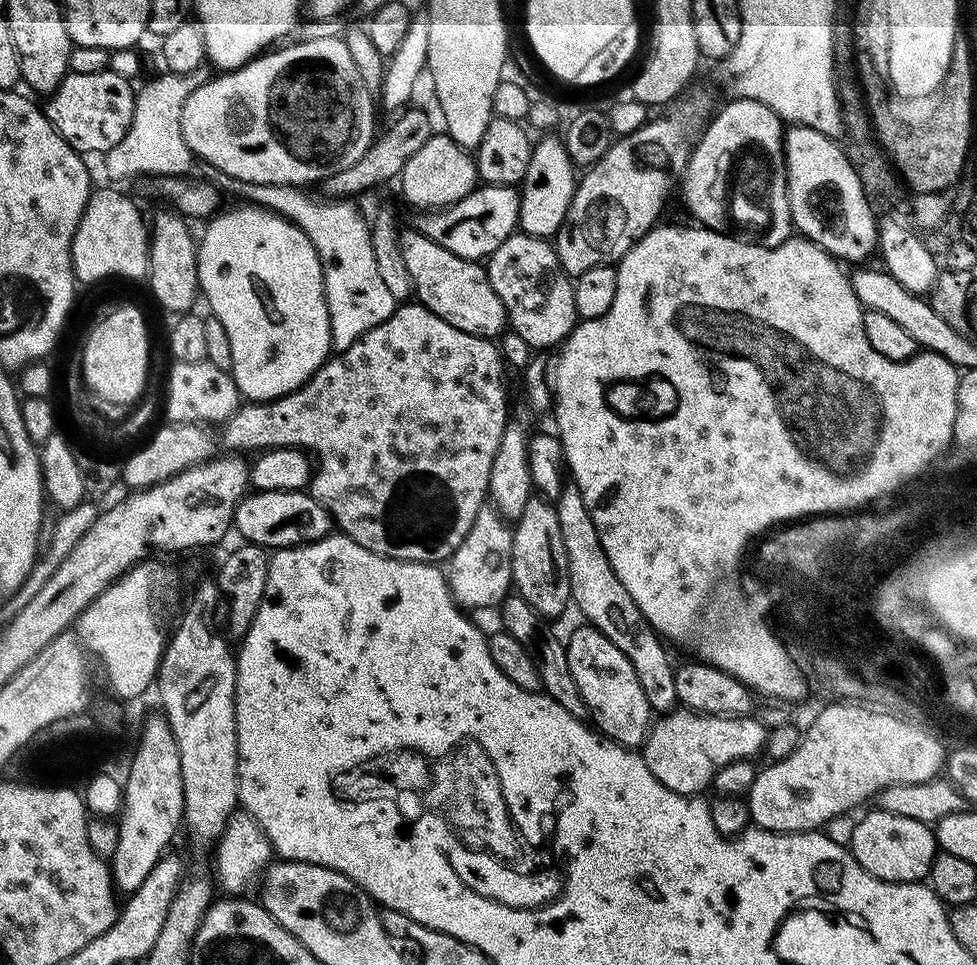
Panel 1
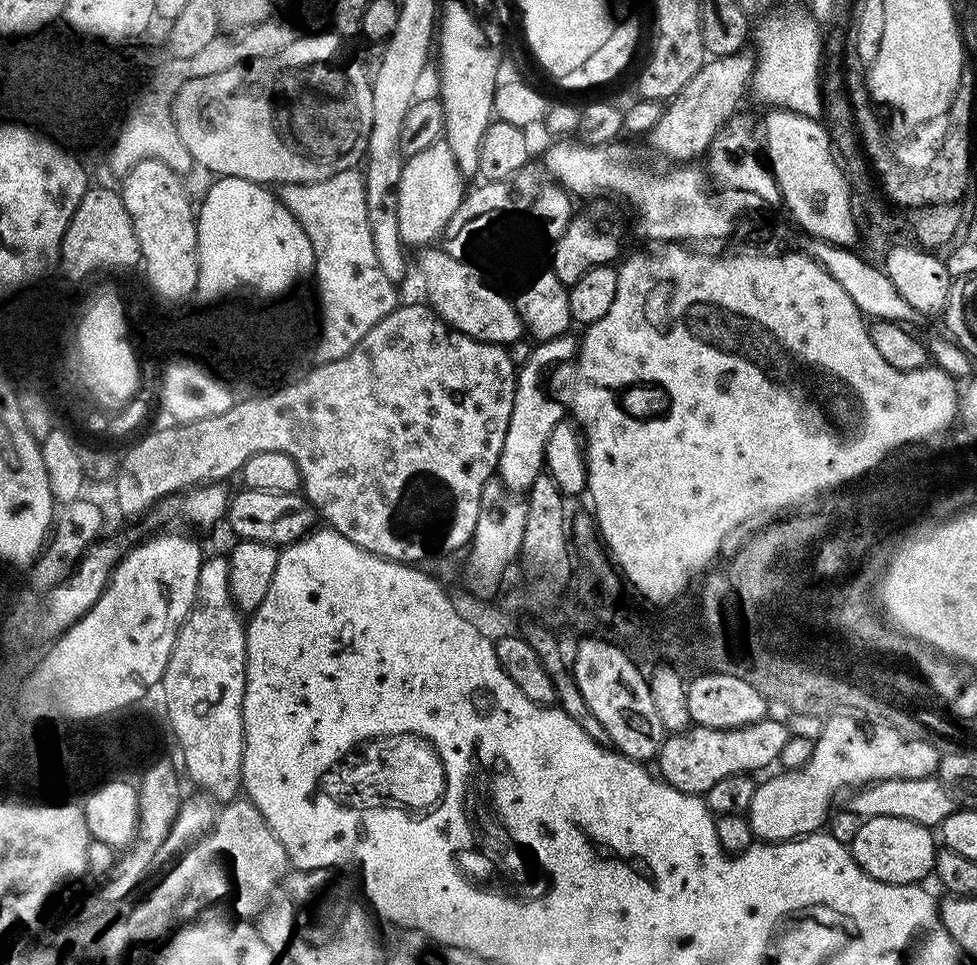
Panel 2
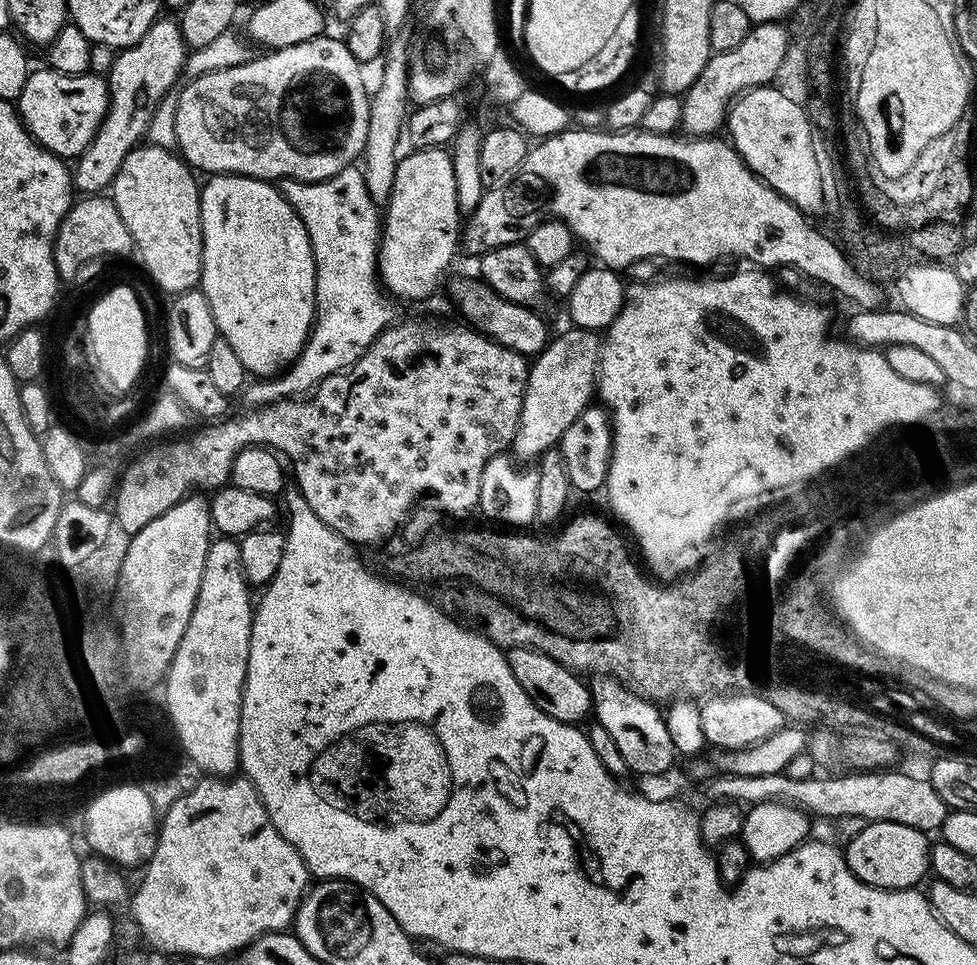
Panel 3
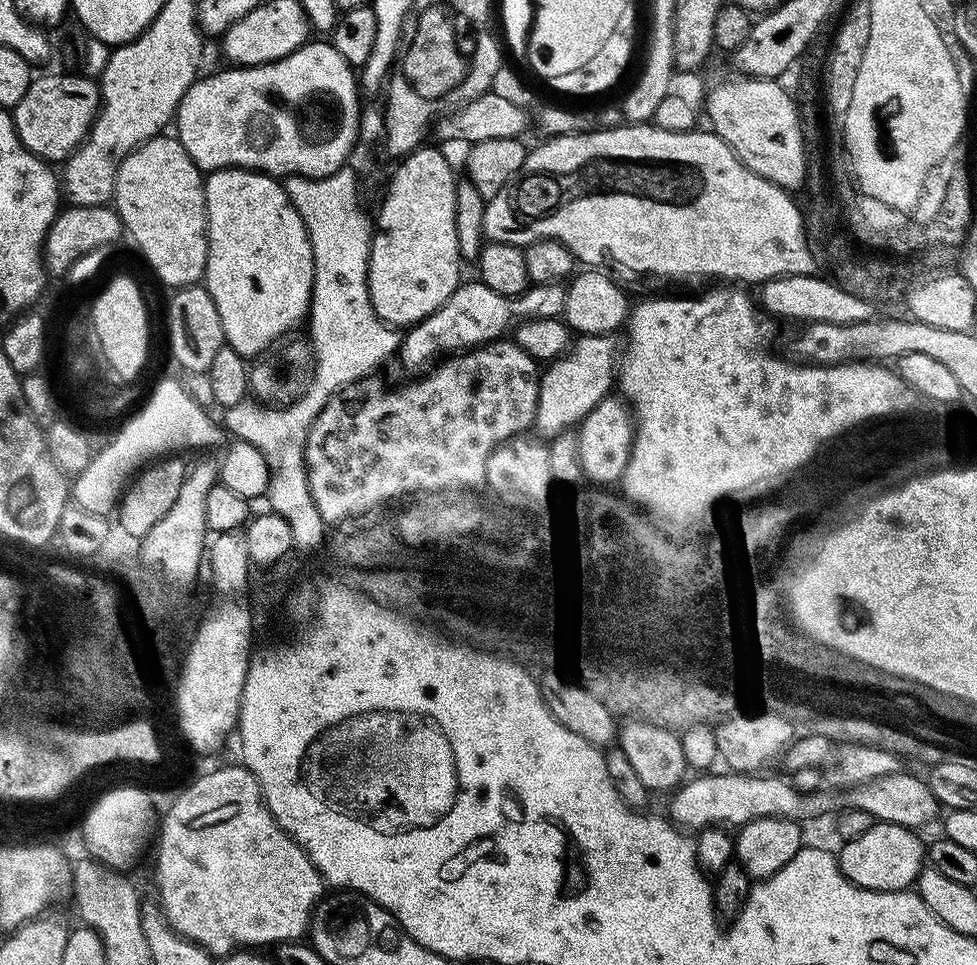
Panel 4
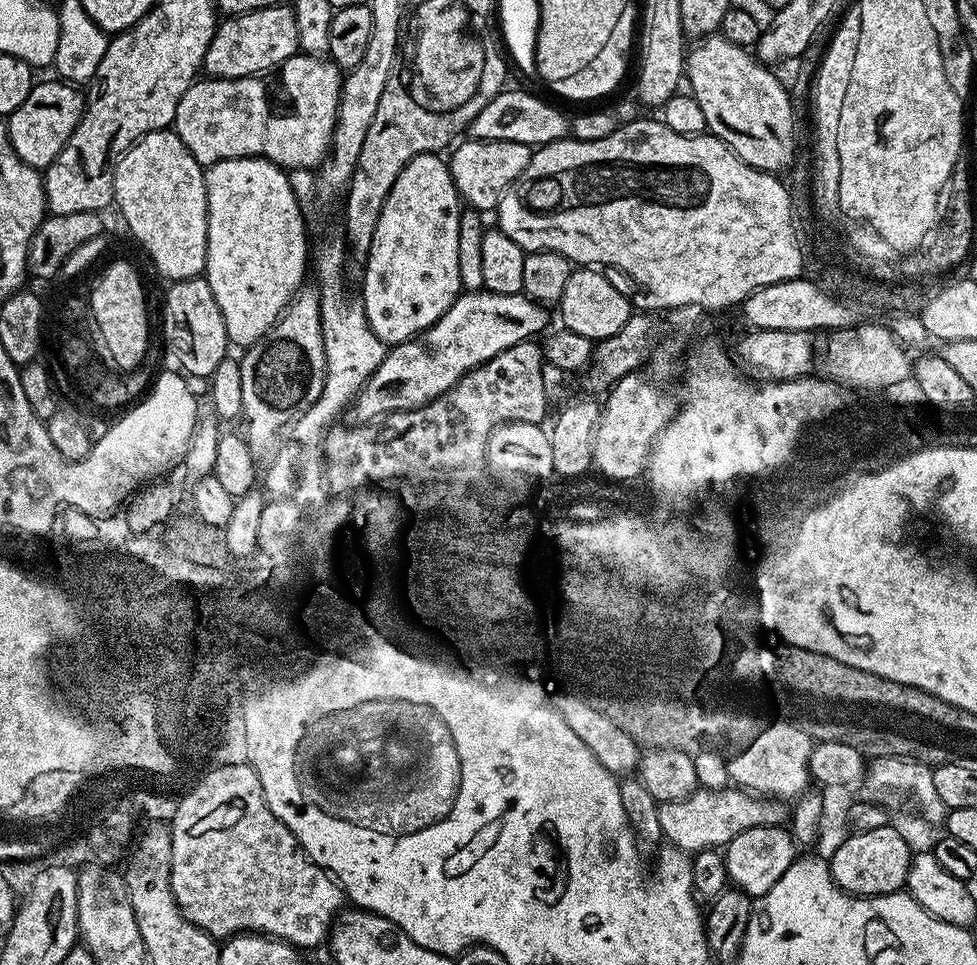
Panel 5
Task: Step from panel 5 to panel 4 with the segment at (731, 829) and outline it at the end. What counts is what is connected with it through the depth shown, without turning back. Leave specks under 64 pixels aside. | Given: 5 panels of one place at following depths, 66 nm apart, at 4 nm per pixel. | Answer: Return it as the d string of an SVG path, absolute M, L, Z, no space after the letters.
M724 771L717 776L708 776L712 774L696 774L691 778L685 779L680 787L671 793L672 801L668 804L667 815L673 824L684 830L701 830L703 828L718 828L721 826L743 826L757 818L766 818L775 816L778 820L803 821L805 817L820 815L826 810L826 804L820 794L808 795L800 793L792 788L787 779L779 780L776 776L764 776L768 774L745 774L742 772Z

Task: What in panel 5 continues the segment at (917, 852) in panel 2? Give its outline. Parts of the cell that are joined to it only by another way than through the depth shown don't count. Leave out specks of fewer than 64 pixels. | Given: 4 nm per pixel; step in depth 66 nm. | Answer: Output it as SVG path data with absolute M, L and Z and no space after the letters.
M895 826L852 832L830 859L832 877L837 886L850 896L885 896L899 892L908 883L908 871L914 848Z

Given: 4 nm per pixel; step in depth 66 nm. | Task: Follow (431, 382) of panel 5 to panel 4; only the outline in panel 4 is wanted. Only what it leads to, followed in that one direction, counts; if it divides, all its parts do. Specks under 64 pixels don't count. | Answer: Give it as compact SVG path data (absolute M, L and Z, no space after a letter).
M560 282L530 286L521 296L504 299L485 284L461 283L460 287L454 290L454 294L450 294L450 298L446 298L446 302L442 302L442 306L434 310L434 314L430 314L418 324L411 325L403 333L398 359L400 358L408 368L420 368L423 364L431 365L445 354L459 354L465 350L478 348L481 344L491 344L507 337L510 330L515 329L525 320L541 320L551 316L563 317L567 297L567 287Z

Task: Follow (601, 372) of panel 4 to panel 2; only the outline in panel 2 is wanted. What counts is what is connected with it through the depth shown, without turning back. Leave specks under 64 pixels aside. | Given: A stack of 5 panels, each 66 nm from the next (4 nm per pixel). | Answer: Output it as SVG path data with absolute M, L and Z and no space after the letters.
M565 334L558 338L539 341L537 348L519 365L514 390L514 410L510 410L510 426L506 426L506 442L502 442L502 454L498 458L499 481L509 492L527 494L530 486L545 471L544 450L552 431L565 419L566 408L559 404L544 389L544 375L555 364L564 364L573 359L578 352L577 337Z

